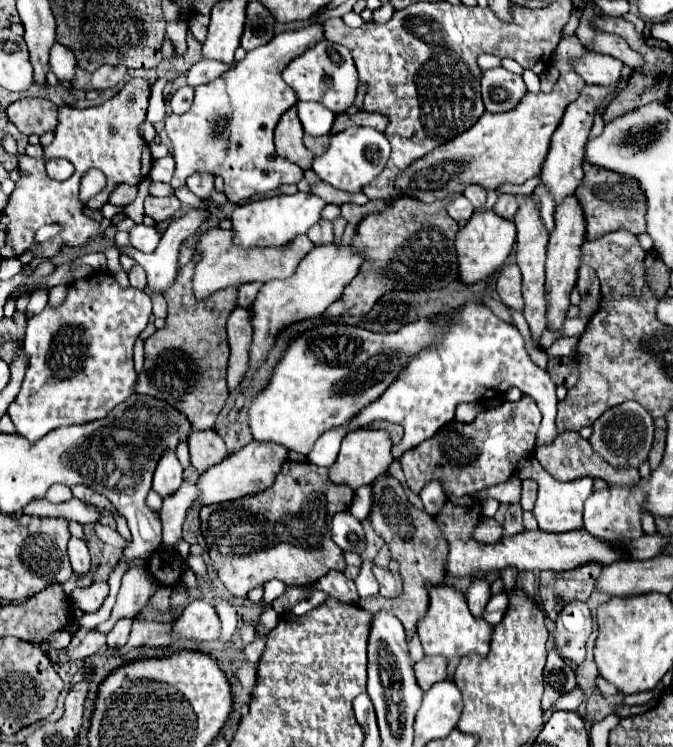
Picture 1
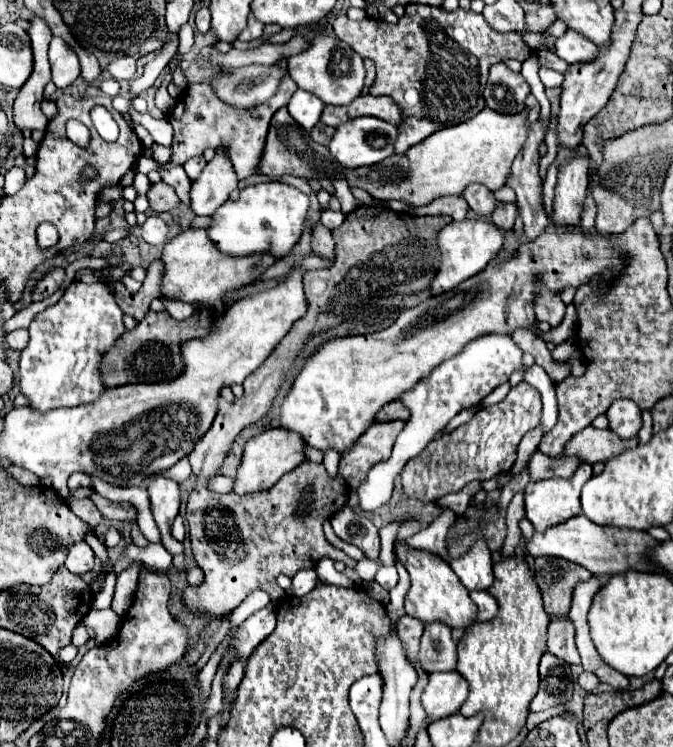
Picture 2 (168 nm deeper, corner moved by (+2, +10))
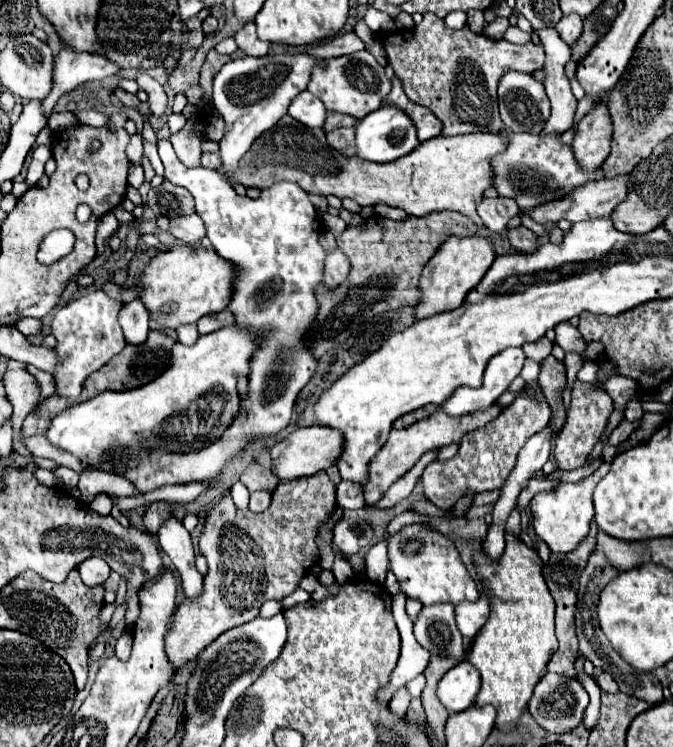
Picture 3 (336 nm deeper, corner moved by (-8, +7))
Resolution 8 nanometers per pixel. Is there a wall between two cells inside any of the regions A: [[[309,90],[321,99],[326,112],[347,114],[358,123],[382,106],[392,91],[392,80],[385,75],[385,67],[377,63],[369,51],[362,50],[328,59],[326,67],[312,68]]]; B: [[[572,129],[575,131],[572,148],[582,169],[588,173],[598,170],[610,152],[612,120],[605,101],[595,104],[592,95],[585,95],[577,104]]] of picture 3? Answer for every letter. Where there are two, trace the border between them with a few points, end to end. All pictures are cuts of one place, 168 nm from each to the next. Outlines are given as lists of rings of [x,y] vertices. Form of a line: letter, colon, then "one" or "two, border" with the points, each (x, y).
A: one
B: two, border (596, 104), (578, 121), (575, 130)

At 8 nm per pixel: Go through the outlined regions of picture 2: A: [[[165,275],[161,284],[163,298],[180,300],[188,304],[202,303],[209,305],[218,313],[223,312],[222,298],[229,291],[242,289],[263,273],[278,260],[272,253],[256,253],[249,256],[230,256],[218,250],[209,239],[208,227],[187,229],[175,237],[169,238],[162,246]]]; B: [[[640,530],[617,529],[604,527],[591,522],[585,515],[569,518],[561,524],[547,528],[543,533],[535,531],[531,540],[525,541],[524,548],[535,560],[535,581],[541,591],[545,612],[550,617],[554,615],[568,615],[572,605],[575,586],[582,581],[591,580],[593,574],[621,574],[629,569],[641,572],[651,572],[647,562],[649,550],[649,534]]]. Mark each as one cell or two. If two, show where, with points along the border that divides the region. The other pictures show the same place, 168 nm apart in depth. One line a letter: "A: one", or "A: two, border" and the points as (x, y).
A: one
B: two, border (534, 559), (541, 555), (562, 557), (565, 560), (585, 567), (592, 574)

